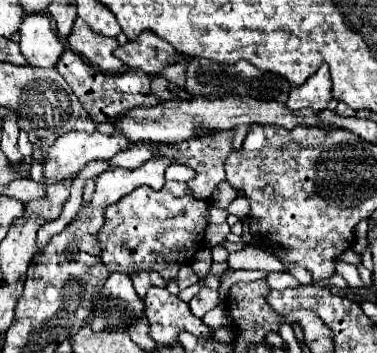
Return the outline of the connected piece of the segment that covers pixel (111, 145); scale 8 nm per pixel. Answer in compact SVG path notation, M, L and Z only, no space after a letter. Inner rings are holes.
M67 132L63 136L59 136L53 146L47 150L47 156L43 160L43 182L45 184L53 184L53 182L61 182L61 180L73 180L77 176L77 172L91 160L95 158L111 158L115 152L119 152L121 148L131 146L131 142L127 142L127 138L121 132L115 132L113 136L105 136L101 132Z

